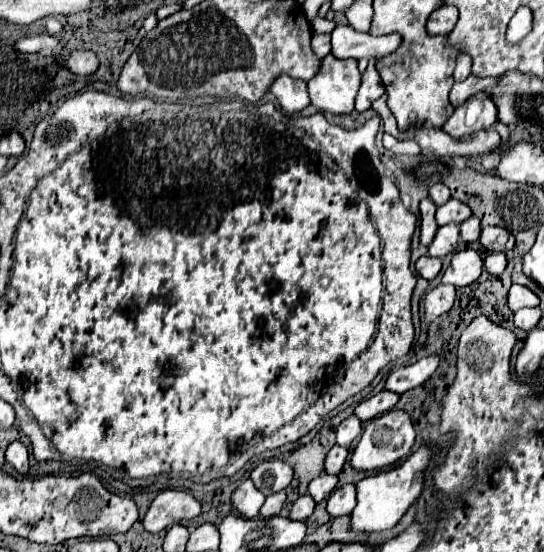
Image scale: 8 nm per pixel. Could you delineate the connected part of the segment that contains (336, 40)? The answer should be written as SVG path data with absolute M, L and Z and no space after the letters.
M353 27L333 29L333 55L341 59L375 59L379 61L385 55L395 53L403 39L397 33L373 37L369 33L357 33Z

